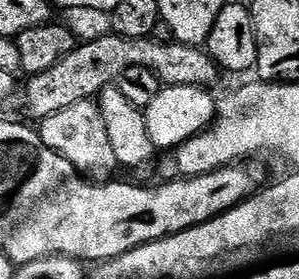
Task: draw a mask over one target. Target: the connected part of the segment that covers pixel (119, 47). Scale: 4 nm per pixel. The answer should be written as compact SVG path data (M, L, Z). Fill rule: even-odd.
M104 33L104 35L97 36L96 39L89 40L88 43L80 42L68 55L61 57L61 61L57 61L57 65L53 65L51 69L45 69L43 73L30 76L26 80L27 88L23 91L23 103L27 106L28 113L35 118L35 121L42 121L61 109L69 109L69 105L77 105L82 99L98 96L104 88L114 84L115 75L127 67L143 66L150 73L156 75L160 84L168 87L189 85L190 87L214 88L213 85L218 81L219 75L221 76L221 71L220 68L216 67L215 62L207 56L207 52L202 46L174 41L162 43L161 40L155 38L121 37L120 35Z

